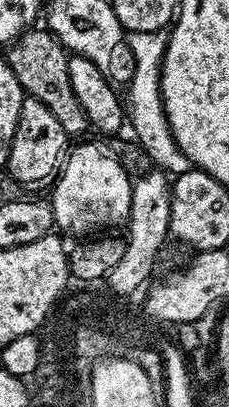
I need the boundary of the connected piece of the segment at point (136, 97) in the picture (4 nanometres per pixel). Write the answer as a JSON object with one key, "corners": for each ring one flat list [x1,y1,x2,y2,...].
{"corners":[[166,30,152,32,140,32,130,34,128,38,128,50,132,55,132,77,129,79,130,102,128,98,128,122,134,125,134,134,138,137,140,145,146,149,148,157,154,161,157,169,170,176,177,176,184,169,182,150,176,144,172,128,168,124,166,109,162,106,162,88,160,79,162,77,162,61,166,51,168,34]]}

